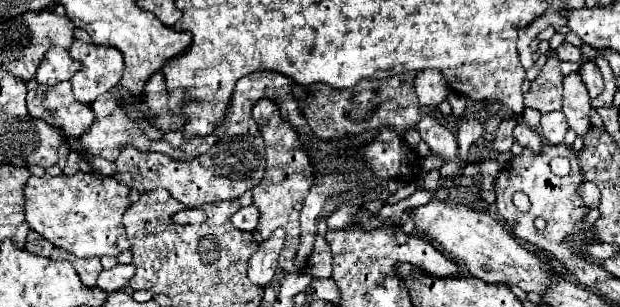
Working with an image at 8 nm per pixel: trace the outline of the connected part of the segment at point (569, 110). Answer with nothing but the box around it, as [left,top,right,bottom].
[563,72,591,136]

